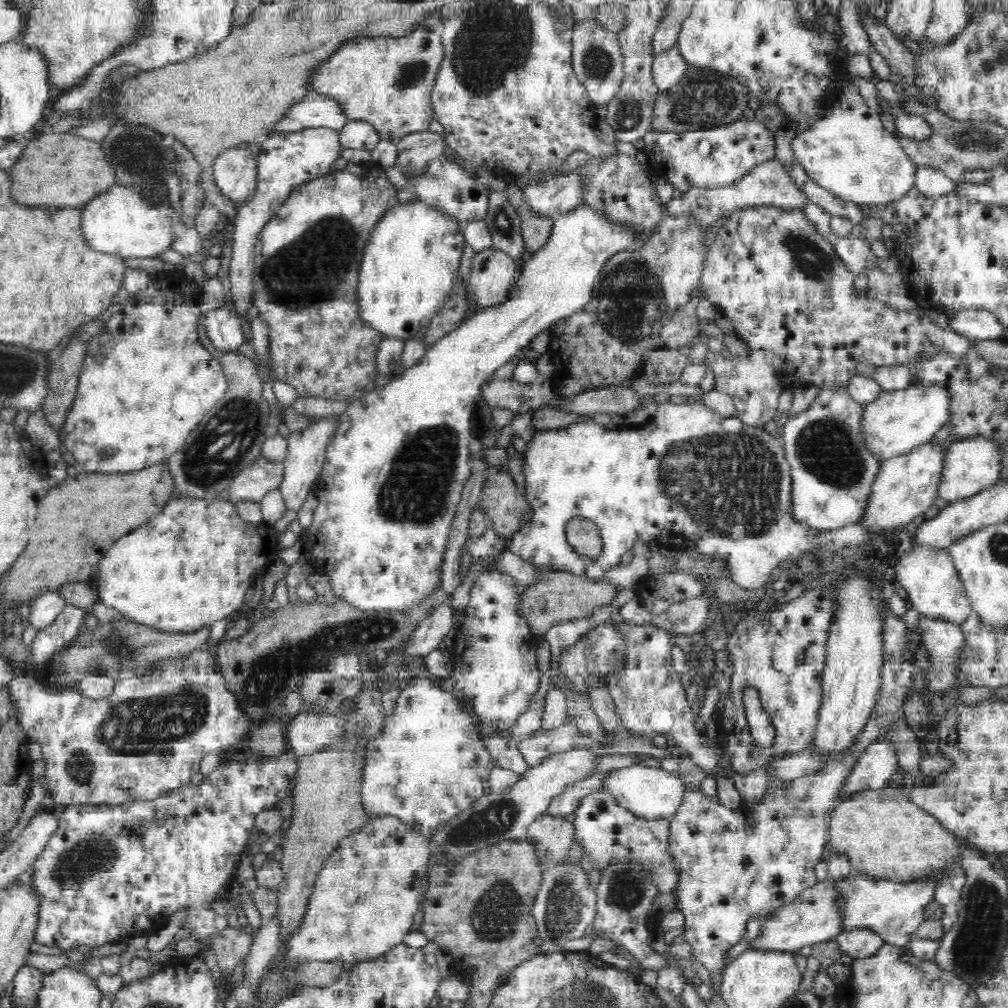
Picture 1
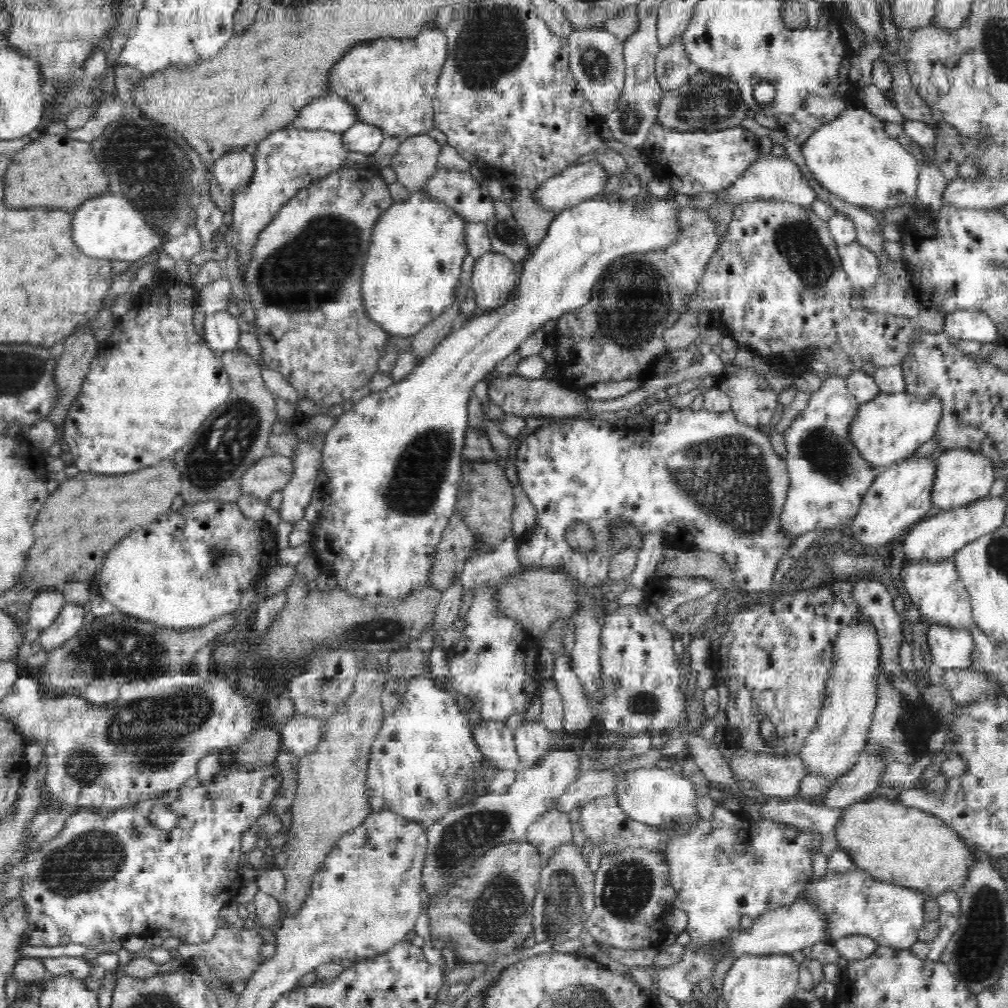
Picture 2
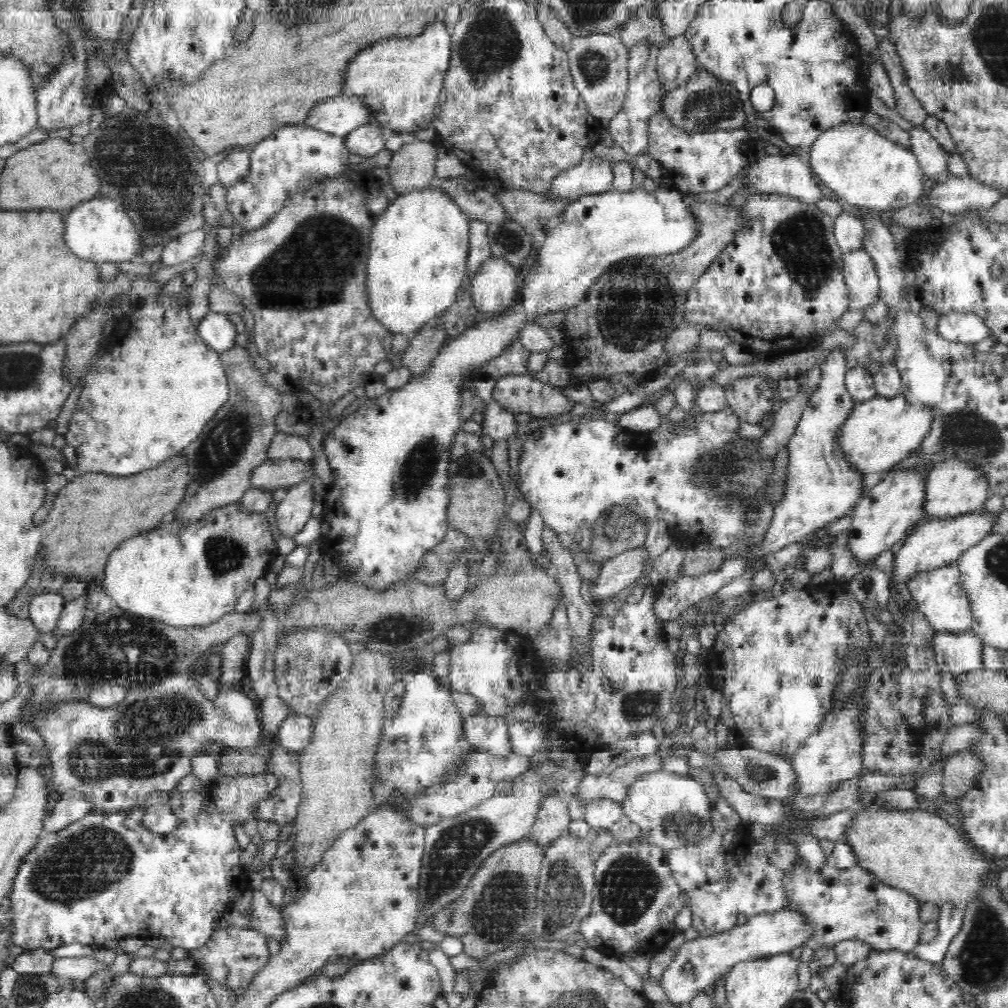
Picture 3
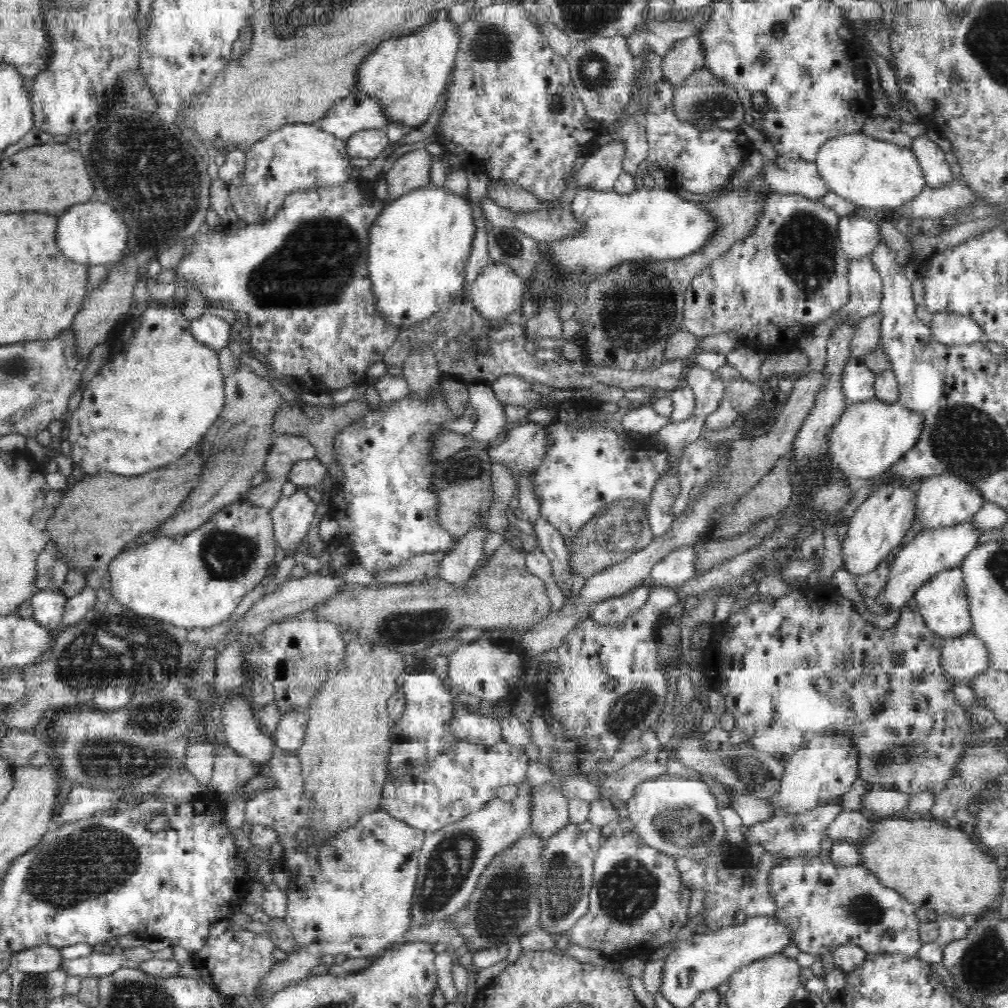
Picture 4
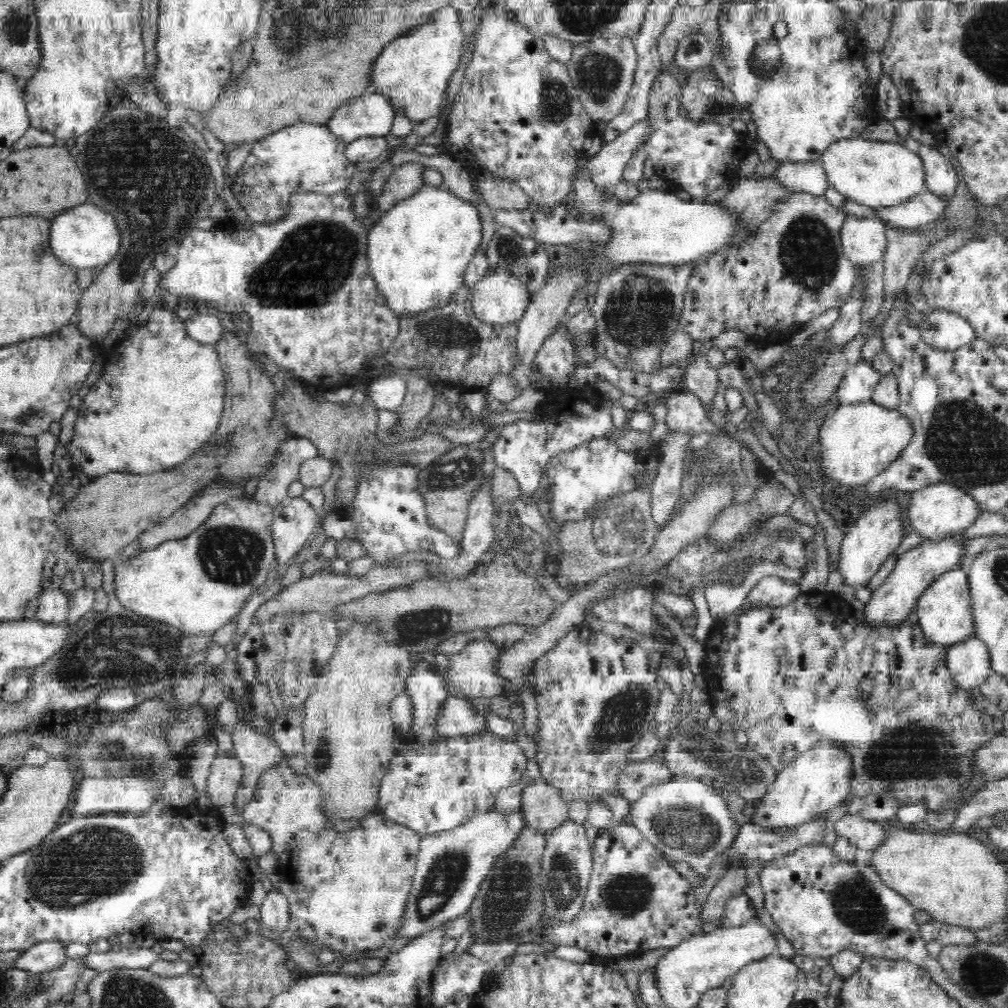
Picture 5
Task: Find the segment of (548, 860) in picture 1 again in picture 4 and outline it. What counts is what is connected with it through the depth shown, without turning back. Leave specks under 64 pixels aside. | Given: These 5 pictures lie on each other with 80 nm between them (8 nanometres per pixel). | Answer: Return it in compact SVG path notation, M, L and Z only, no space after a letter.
M538 785L531 822L534 837L546 842L570 824L568 804L560 788Z

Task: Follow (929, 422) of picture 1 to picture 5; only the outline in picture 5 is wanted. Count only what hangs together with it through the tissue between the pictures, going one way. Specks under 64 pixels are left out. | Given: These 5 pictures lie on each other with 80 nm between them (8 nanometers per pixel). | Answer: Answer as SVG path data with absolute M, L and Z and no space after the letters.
M873 401L843 404L819 430L823 469L842 485L865 486L910 446L916 434L913 426L914 421L896 407L886 408Z

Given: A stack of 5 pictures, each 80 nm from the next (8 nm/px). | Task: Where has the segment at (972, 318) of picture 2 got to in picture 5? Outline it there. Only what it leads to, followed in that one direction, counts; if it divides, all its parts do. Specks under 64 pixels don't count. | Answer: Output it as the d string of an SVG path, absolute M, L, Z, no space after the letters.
M943 310L929 312L919 327L928 344L948 350L970 344L979 337L969 320L958 313Z

